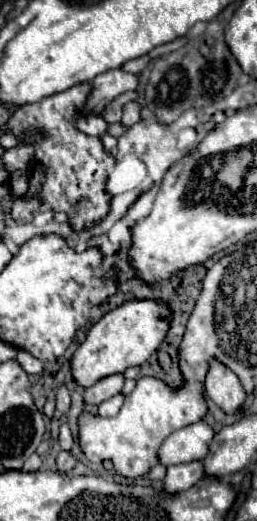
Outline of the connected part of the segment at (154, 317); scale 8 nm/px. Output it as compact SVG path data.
M128 300L120 304L118 308L110 310L106 316L102 316L100 322L96 322L88 338L78 346L78 350L72 356L72 376L74 380L88 388L90 384L98 382L104 376L124 372L130 366L144 364L164 342L168 330L170 330L172 310L164 300Z

